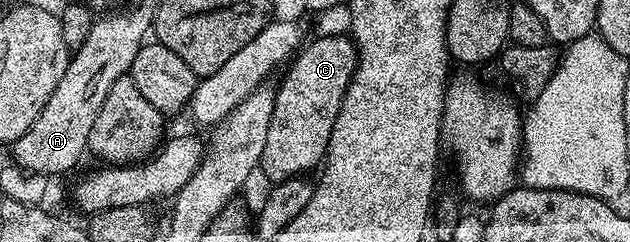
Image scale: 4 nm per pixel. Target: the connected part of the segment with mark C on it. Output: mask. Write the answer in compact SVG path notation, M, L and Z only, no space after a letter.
M347 34L344 35L324 35L313 43L305 42L287 64L280 87L275 88L274 113L270 117L270 129L266 132L266 149L262 149L260 158L262 171L272 181L303 176L311 167L319 168L328 154L328 142L334 129L334 121L338 117L338 109L342 109L346 89L350 85L352 74L356 72L356 44Z

